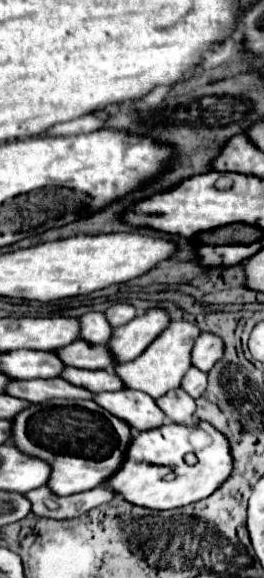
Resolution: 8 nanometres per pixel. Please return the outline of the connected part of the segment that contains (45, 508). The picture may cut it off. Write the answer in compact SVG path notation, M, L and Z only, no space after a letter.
M41 486L41 488L29 490L27 498L31 502L31 512L35 516L63 520L63 518L77 518L77 516L89 512L91 508L95 508L103 502L109 502L111 498L115 498L115 494L107 486L97 486L95 490L83 492L83 494L55 496L55 494L51 494L51 490L47 486Z

